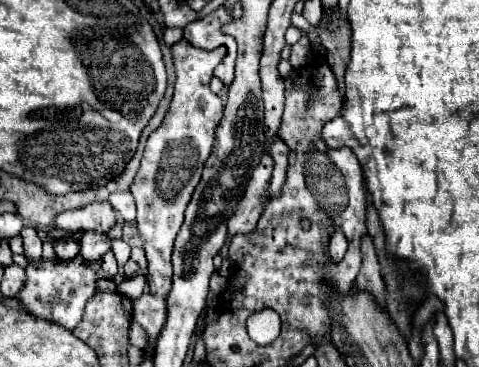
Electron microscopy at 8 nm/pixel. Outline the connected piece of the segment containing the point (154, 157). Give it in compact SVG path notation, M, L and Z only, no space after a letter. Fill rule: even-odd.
M184 39L172 47L172 61L176 67L174 97L162 125L150 133L140 169L130 185L138 207L136 227L146 251L146 279L150 287L150 296L142 294L134 303L134 321L146 329L150 335L150 345L158 339L158 333L166 321L166 291L170 291L170 251L174 245L174 235L184 221L186 205L190 203L190 197L200 181L204 161L208 159L214 143L214 129L224 113L222 99L210 91L212 71L224 59L224 55L224 47L202 51L190 47Z

